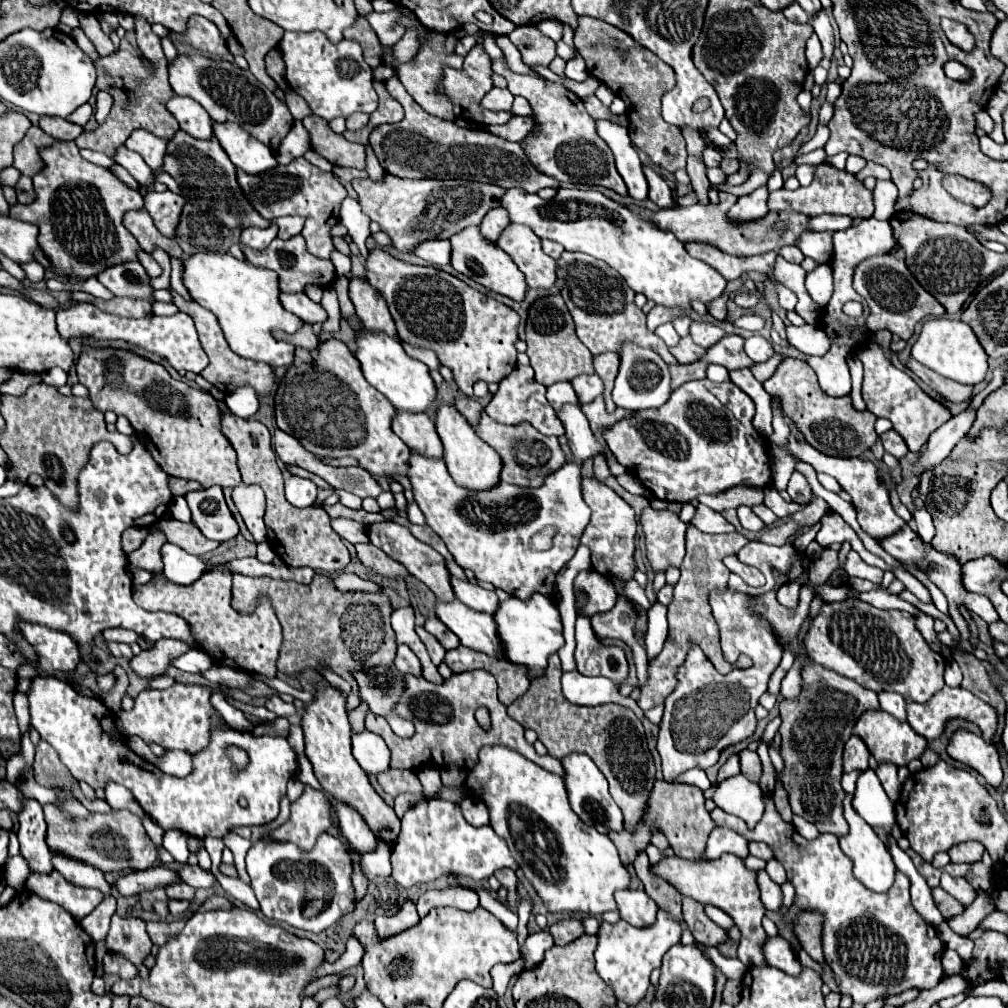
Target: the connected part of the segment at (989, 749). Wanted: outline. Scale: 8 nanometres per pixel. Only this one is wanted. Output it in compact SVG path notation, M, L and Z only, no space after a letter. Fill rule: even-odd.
M959 728L953 732L947 744L947 754L953 760L959 760L973 770L977 770L983 778L987 778L987 784L999 786L1003 780L1003 770L999 764L997 748L989 742L985 742L979 734L973 734L967 728Z

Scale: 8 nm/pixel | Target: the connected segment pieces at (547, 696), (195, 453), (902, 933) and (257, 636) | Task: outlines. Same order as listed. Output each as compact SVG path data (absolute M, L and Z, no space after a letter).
M551 654L547 674L531 682L527 694L507 706L507 714L523 728L533 728L539 734L539 740L547 746L549 754L557 760L573 752L581 752L593 758L593 762L609 782L611 796L625 816L627 830L633 830L635 822L639 822L639 814L643 814L643 800L647 800L647 794L651 792L651 786L655 782L655 764L647 748L641 720L633 714L633 710L619 704L603 704L595 708L571 704L561 692L559 678L559 656Z
M83 348L75 368L77 378L89 390L89 398L95 408L103 412L113 410L115 414L125 416L135 428L139 442L151 452L151 456L169 476L197 480L205 488L213 484L231 486L232 498L247 530L253 534L257 544L265 540L267 530L263 524L263 490L258 485L246 486L241 480L235 452L223 434L219 434L221 412L217 400L209 392L173 380L169 372L155 362L149 362L133 352L113 348Z
M765 796L765 800L765 814L755 828L749 828L741 818L731 816L721 808L715 808L711 818L717 826L739 830L747 840L765 842L773 848L775 858L785 866L787 880L797 892L795 904L787 912L787 920L793 920L801 910L819 910L825 916L823 954L833 970L839 992L851 996L853 1002L867 1004L912 988L930 990L936 987L944 977L941 968L943 942L937 938L935 928L913 908L909 878L897 870L895 884L887 892L877 894L867 890L853 876L851 858L839 848L835 834L821 834L815 840L805 840L791 824L781 820L773 806L773 798Z
M209 570L207 574L203 574L203 578L199 578L199 582L193 582L191 586L175 586L173 582L149 582L143 586L135 586L135 604L141 606L143 610L163 610L163 612L173 612L179 614L181 618L185 618L191 626L193 638L195 642L201 646L203 652L209 654L209 658L213 660L213 664L217 666L231 666L235 670L243 670L243 672L259 672L265 674L269 678L275 676L277 672L277 656L279 656L279 648L283 642L283 634L281 634L281 624L275 616L275 610L269 602L267 596L259 596L257 606L253 612L249 614L241 614L231 606L233 594L233 574L231 570Z

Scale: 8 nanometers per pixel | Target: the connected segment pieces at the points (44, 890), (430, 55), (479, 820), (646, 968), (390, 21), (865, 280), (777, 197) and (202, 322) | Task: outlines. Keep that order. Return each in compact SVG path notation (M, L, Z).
M53 870L51 874L31 874L27 878L27 888L37 896L59 904L77 920L91 914L103 900L103 894L99 890L79 888L67 882L57 870Z
M429 32L429 40L423 44L423 48L419 50L415 62L411 64L405 64L403 66L403 76L401 76L401 82L403 86L407 88L407 92L415 98L415 102L429 114L433 116L439 116L439 118L445 118L445 120L453 120L453 106L451 102L447 102L447 98L443 98L441 94L435 94L435 86L439 86L439 78L441 78L441 72L443 72L443 66L453 66L453 68L461 68L463 66L463 56L457 56L457 54L447 54L445 50L445 38L443 34L439 32Z
M465 798L459 806L461 806L461 810L463 810L465 820L467 820L471 826L483 826L483 824L487 824L487 822L489 822L487 808L483 808L483 806L479 804L479 800Z
M665 910L657 912L657 922L647 928L635 928L619 920L617 924L603 922L599 928L599 944L595 950L597 974L615 990L619 1000L625 1000L629 1006L641 1002L649 988L649 974L653 968L661 966L663 954L677 944L681 938L681 922L675 920Z
M371 12L369 16L365 16L367 22L371 24L371 28L375 30L375 34L379 36L383 48L387 46L393 46L401 36L403 36L403 26L397 24L399 16L395 12L385 12L385 14L379 14L379 12Z
M891 252L867 258L861 264L857 264L853 272L853 288L865 298L871 310L871 316L867 316L865 326L869 330L895 332L901 340L909 340L915 330L915 324L925 316L937 318L945 314L945 308L907 270L905 260L895 258Z
M819 164L813 182L807 188L797 190L775 190L769 194L769 210L799 210L807 216L817 214L843 214L849 218L871 218L873 216L873 196L853 174L841 172L829 164Z
M177 292L173 294L173 304L175 304L181 312L189 314L189 316L195 320L195 326L197 326L197 332L199 332L199 342L201 342L205 354L209 356L209 366L201 372L201 376L203 376L207 382L211 382L211 384L213 384L215 388L219 388L223 394L231 394L237 386L253 386L259 396L265 396L265 394L269 394L269 392L273 390L273 370L271 370L271 366L267 366L267 364L263 364L263 362L245 360L245 358L237 356L237 354L227 346L227 340L225 340L225 336L223 336L223 332L221 332L221 326L219 326L219 322L217 322L217 318L215 318L213 312L209 312L207 308L199 306L199 304L193 302L193 300L185 300L185 298L183 298L181 294L177 294Z

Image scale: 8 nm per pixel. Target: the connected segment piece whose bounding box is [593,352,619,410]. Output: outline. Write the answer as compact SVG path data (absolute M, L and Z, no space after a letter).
M603 352L599 356L593 356L593 368L605 382L605 402L607 410L615 410L613 400L611 400L611 390L613 390L613 380L619 370L619 356L615 352Z

